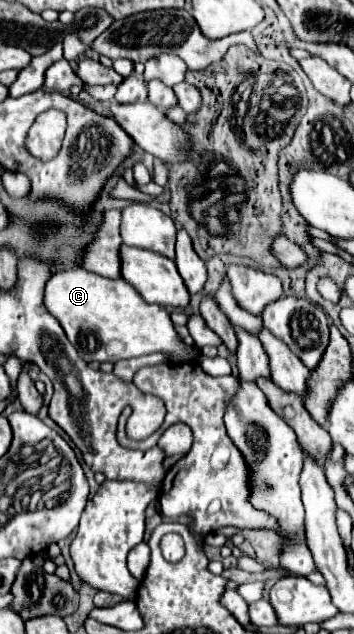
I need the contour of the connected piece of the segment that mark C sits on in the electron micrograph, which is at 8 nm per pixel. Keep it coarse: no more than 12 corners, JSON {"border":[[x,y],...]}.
{"border":[[83,268],[43,302],[85,362],[195,360],[167,310]]}

